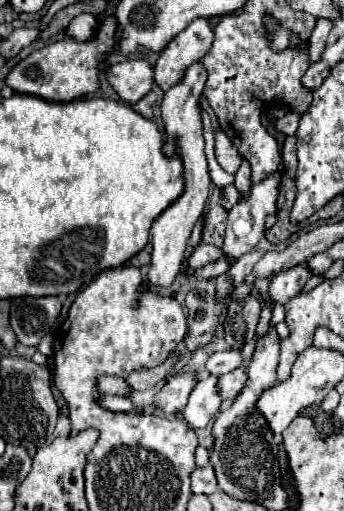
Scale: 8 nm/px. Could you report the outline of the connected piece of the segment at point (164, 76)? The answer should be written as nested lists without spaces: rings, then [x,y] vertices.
[[[196,18],[182,32],[178,32],[154,64],[154,82],[166,92],[184,76],[184,68],[200,62],[210,50],[214,32],[206,18]]]

